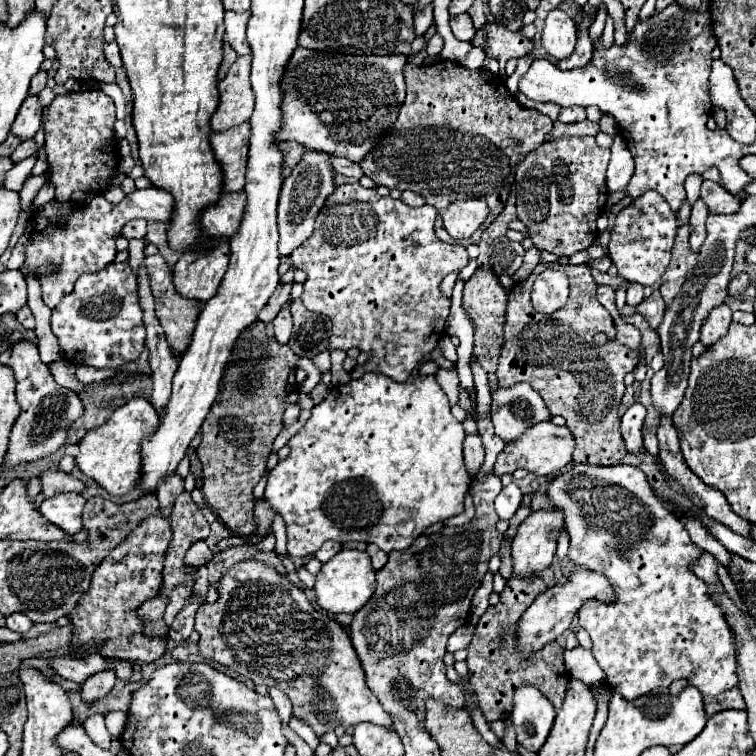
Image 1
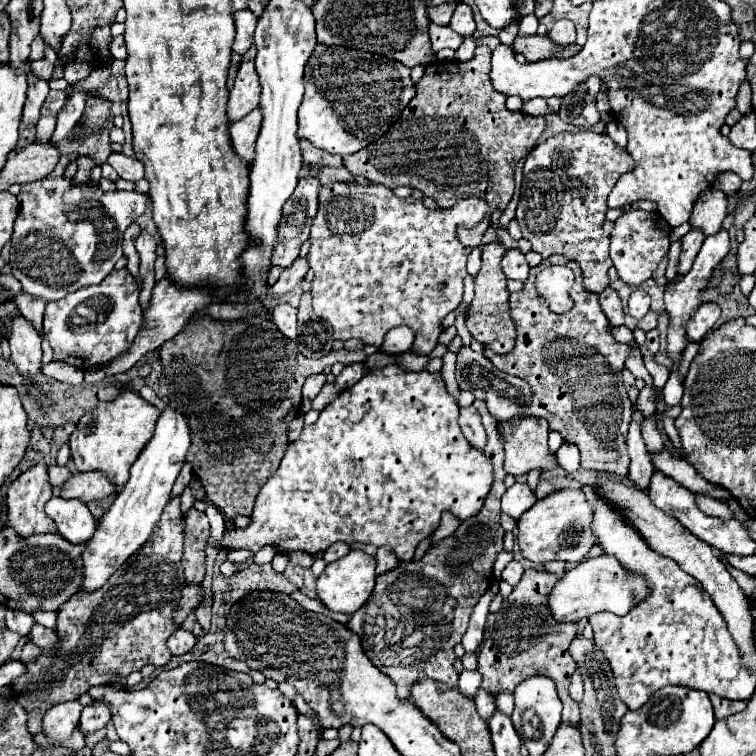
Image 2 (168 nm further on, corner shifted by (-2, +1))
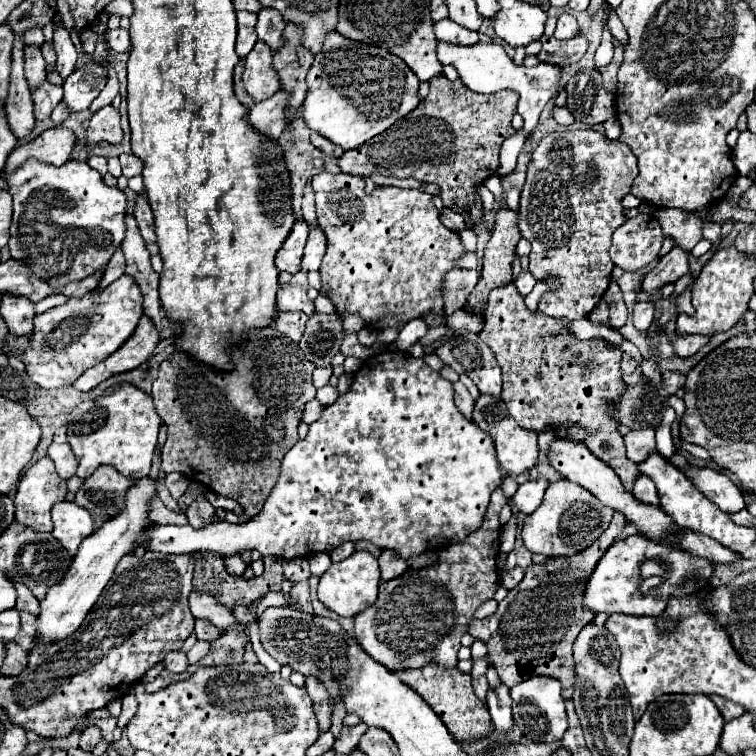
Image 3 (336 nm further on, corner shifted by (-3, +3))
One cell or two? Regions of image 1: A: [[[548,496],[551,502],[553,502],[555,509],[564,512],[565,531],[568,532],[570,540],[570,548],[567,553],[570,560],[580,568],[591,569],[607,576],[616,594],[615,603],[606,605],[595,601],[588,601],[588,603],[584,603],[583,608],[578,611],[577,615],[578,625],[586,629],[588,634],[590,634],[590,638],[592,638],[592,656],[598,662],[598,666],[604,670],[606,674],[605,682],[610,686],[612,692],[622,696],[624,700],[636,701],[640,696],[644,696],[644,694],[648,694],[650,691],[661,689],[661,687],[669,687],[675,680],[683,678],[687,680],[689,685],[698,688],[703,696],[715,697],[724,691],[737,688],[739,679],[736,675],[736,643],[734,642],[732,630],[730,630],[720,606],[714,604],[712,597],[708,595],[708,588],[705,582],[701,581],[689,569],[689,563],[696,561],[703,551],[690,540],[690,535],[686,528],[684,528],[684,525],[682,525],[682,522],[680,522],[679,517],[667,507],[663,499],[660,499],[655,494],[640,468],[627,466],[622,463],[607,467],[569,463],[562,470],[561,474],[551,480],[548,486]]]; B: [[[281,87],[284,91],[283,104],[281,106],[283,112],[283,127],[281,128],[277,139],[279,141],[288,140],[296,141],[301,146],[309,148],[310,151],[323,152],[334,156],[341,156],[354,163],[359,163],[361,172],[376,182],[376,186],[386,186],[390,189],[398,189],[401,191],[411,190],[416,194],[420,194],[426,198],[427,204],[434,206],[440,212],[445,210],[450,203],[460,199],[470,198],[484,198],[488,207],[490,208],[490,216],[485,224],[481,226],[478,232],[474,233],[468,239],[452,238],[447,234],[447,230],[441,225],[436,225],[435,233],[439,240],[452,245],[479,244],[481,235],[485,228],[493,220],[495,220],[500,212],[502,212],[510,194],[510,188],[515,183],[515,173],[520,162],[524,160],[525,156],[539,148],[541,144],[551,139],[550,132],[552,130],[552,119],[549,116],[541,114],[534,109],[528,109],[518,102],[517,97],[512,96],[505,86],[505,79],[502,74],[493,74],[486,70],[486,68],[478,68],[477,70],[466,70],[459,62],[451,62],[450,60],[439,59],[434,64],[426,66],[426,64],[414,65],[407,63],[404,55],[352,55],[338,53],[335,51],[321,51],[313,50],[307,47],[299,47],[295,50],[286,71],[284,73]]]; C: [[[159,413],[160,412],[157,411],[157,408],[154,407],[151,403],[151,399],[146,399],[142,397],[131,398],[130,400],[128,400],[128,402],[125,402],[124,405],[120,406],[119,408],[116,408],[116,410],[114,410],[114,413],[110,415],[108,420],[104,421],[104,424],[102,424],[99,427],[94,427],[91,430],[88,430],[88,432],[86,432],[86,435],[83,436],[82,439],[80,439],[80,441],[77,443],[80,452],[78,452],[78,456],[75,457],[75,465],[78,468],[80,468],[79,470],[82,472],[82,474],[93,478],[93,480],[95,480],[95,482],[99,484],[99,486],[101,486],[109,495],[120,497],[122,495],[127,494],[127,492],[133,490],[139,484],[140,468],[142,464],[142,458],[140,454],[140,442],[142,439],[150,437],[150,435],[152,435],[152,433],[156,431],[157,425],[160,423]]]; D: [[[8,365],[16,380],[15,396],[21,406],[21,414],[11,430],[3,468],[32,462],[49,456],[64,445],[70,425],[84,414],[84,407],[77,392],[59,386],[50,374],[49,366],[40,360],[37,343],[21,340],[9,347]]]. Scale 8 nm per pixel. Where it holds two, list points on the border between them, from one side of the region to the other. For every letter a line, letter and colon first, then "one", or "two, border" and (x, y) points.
A: one
B: two, border (406, 62), (402, 69), (406, 93), (400, 104), (397, 117), (391, 128), (359, 162)
C: one
D: one

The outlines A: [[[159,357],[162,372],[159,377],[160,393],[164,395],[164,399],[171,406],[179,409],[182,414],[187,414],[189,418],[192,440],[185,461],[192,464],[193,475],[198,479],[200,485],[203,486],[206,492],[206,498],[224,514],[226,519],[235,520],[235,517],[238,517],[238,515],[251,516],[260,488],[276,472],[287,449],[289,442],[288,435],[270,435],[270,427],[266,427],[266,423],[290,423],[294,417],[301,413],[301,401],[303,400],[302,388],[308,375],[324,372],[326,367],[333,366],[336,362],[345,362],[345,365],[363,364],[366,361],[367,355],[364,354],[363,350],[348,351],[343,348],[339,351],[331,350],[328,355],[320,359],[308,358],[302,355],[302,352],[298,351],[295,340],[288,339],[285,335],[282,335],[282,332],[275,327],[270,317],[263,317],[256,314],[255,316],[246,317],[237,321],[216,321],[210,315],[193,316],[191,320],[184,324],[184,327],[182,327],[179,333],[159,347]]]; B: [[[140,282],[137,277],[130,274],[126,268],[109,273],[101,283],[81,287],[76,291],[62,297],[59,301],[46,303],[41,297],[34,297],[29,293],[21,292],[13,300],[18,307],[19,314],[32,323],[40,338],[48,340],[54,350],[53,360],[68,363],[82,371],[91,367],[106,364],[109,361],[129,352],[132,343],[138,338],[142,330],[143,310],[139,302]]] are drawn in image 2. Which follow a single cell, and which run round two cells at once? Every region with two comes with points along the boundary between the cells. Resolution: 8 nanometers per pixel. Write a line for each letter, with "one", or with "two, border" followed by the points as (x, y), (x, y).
A: one
B: two, border (47, 303), (44, 307), (42, 319), (42, 329), (45, 336)

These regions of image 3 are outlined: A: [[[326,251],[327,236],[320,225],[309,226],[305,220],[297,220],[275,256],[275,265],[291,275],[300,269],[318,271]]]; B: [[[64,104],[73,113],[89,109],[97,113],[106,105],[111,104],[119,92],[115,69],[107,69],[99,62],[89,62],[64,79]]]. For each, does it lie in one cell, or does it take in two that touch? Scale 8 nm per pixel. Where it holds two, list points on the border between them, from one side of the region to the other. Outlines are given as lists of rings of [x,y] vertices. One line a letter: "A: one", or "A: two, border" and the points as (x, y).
A: two, border (309, 226), (302, 259), (299, 262), (300, 268)
B: two, border (107, 69), (107, 82), (92, 101), (89, 109)

